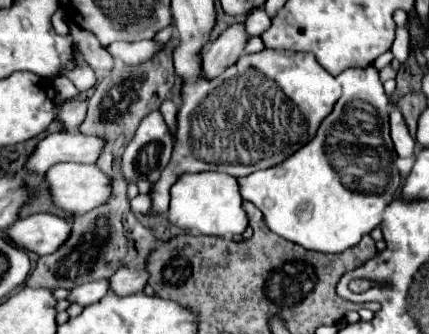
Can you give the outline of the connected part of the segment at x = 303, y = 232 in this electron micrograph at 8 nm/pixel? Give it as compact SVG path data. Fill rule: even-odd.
M374 67L346 69L336 79L342 85L342 97L334 105L334 111L322 121L316 137L300 151L296 151L296 155L288 157L284 163L238 179L243 200L252 201L262 211L270 231L292 243L308 247L310 251L320 253L338 253L360 243L364 235L380 225L384 207L396 197L396 191L400 187L396 151L388 133L388 95L382 89L378 71ZM336 149L342 149L342 165L338 165Z

